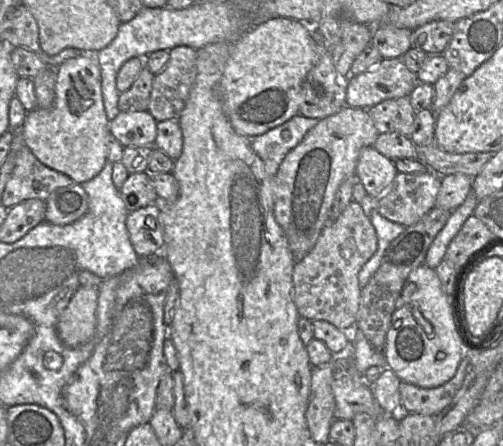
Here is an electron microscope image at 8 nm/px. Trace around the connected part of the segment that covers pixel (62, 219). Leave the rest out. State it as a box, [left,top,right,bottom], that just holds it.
[45,184,88,225]

